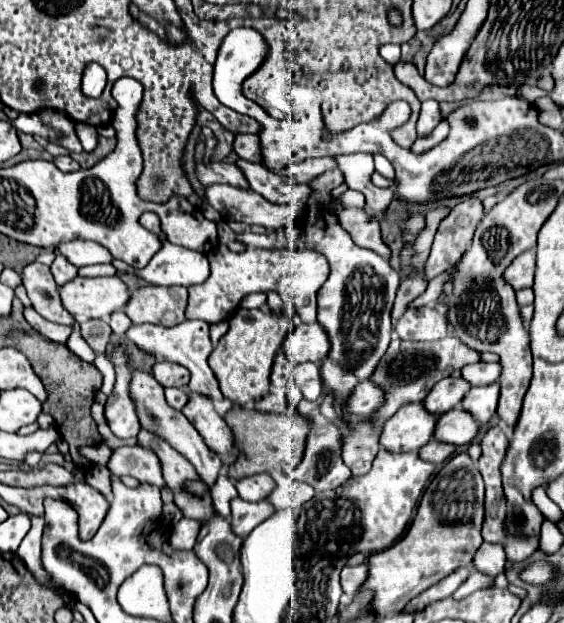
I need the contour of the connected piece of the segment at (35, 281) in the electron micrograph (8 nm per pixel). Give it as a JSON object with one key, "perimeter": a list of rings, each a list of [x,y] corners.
{"perimeter":[[[31,262],[31,264],[27,264],[27,268],[23,268],[21,278],[23,278],[23,286],[27,290],[27,296],[33,304],[33,308],[45,320],[73,326],[75,318],[63,308],[63,304],[59,300],[59,292],[57,292],[59,286],[55,284],[55,280],[51,276],[49,266]]]}

